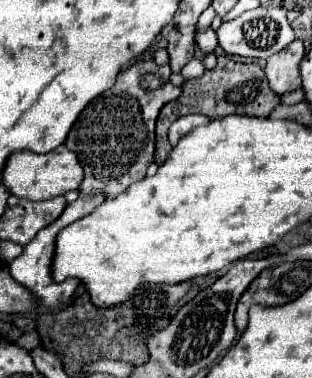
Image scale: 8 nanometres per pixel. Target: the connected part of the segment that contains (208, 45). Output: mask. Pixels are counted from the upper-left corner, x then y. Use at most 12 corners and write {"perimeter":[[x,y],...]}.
{"perimeter":[[208,26],[196,30],[196,46],[210,54],[218,46],[216,32]]}

